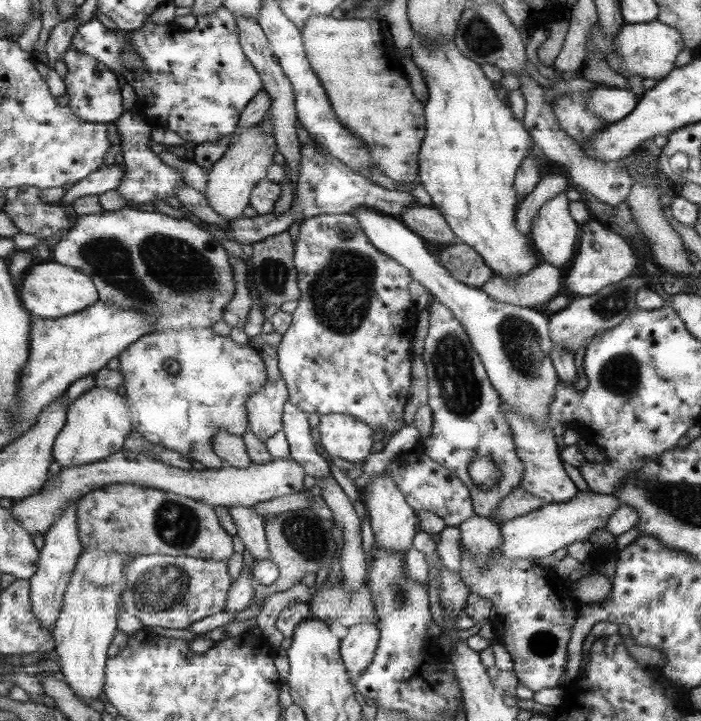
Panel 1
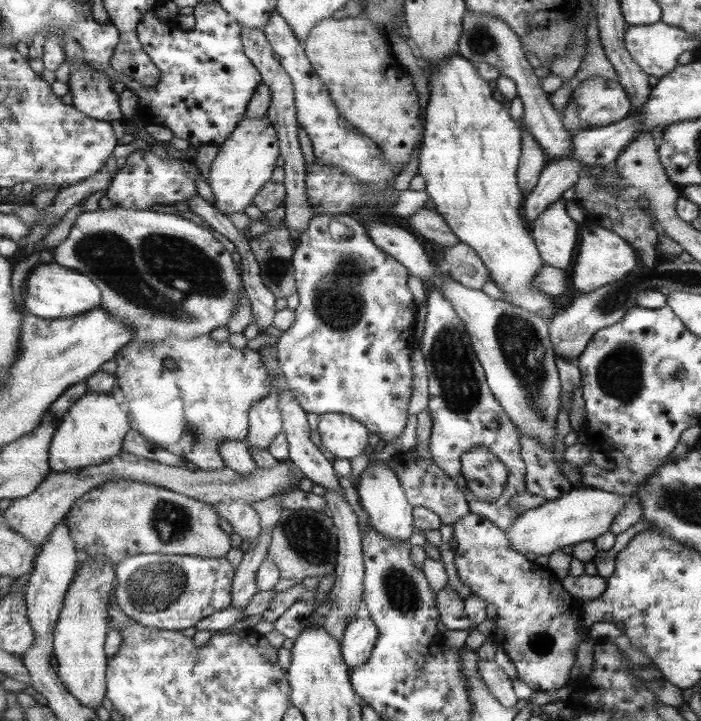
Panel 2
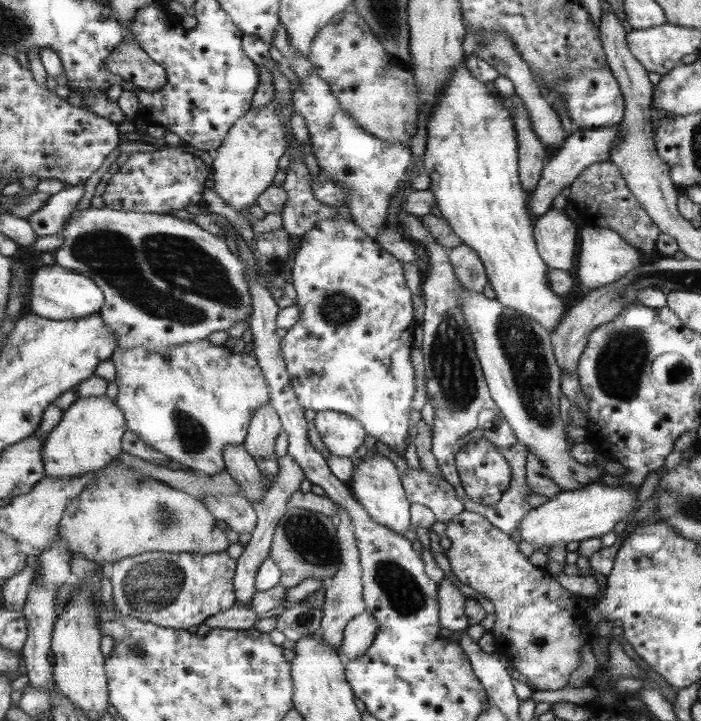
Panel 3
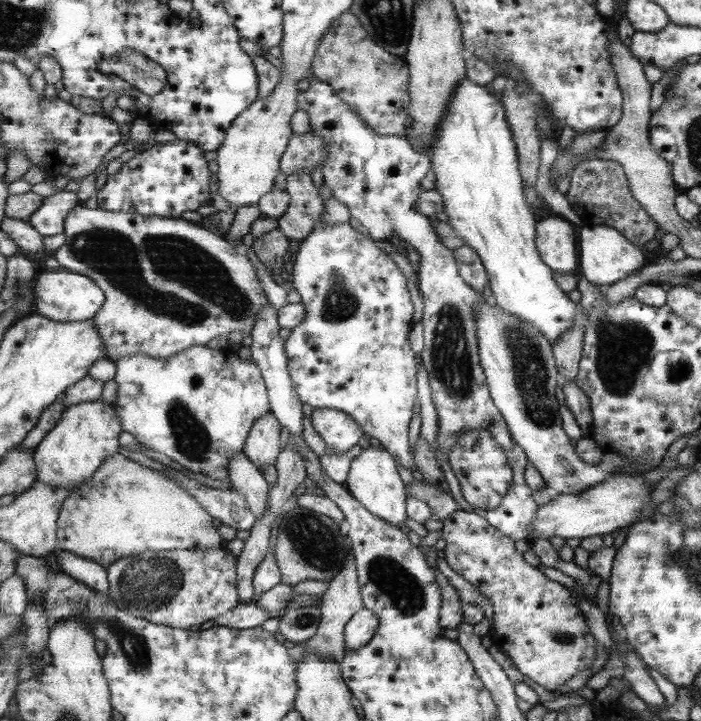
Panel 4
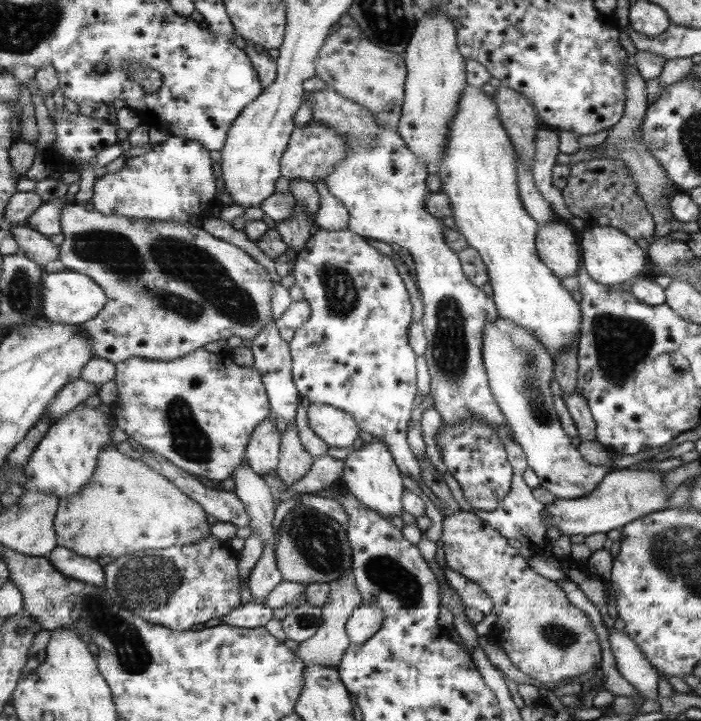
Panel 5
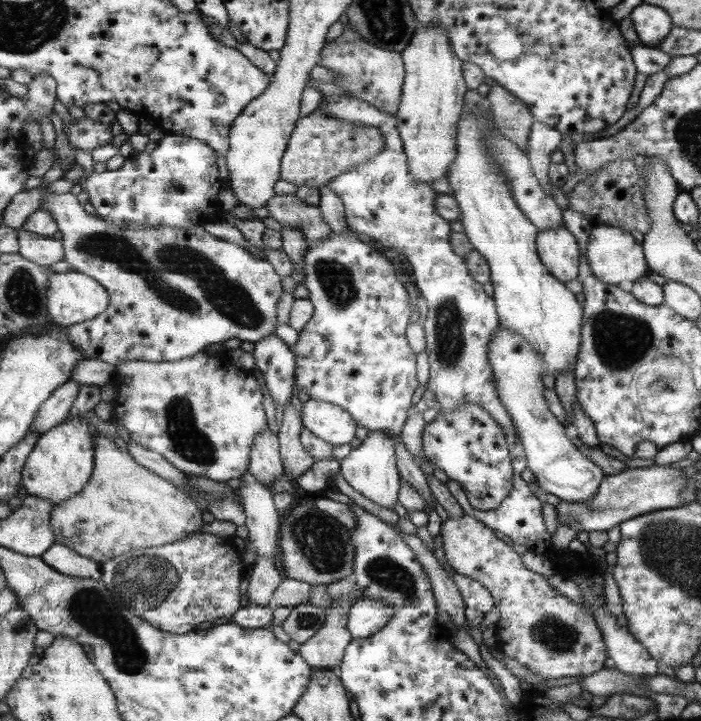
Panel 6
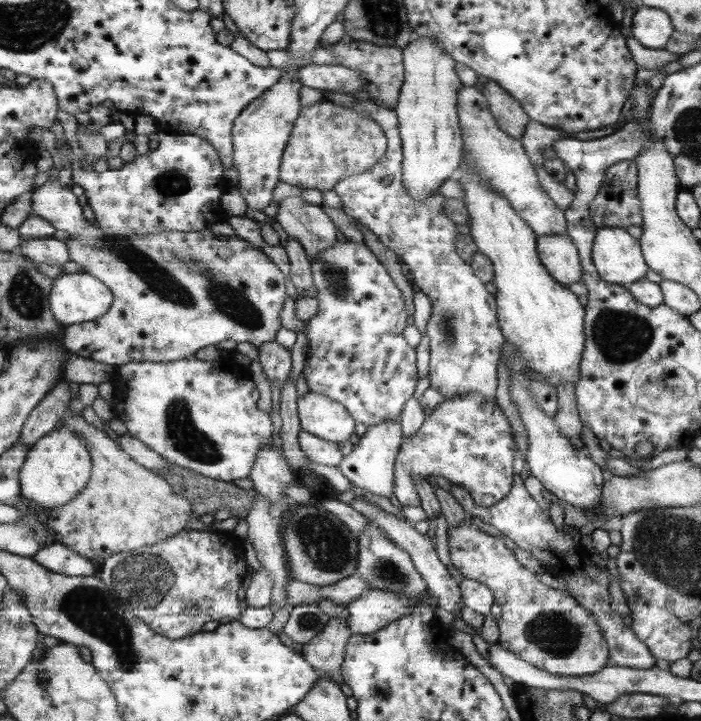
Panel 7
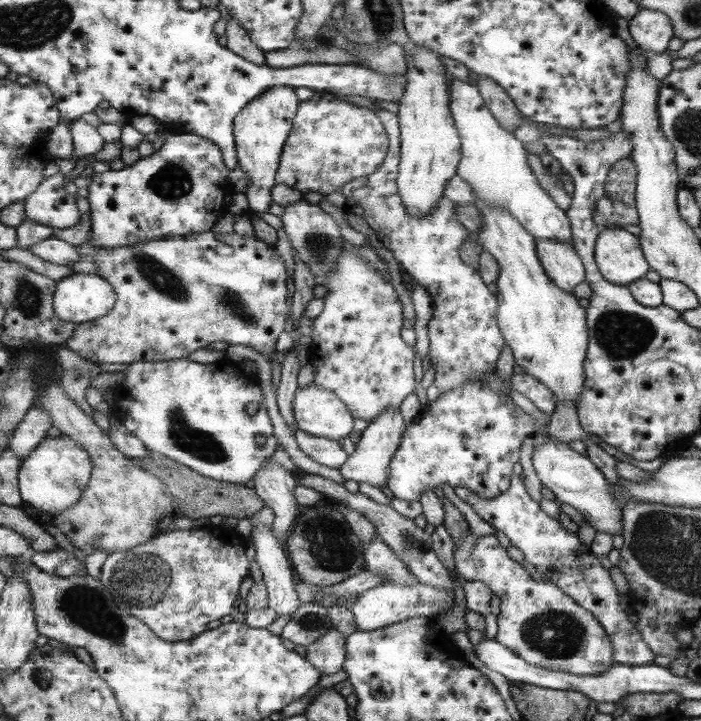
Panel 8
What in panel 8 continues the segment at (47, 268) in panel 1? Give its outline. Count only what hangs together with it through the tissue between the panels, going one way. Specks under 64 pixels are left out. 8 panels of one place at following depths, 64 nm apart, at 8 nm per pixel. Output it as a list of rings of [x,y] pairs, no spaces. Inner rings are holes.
[[[72,274],[55,284],[53,314],[76,326],[107,315],[114,308],[115,292],[97,274]]]

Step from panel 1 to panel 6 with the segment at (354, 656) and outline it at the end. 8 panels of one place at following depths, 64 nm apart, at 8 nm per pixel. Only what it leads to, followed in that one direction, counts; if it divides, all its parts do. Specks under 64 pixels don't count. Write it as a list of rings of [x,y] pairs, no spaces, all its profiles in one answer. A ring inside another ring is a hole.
[[[359,596],[351,603],[346,627],[353,639],[364,639],[383,628],[395,609],[384,600]]]

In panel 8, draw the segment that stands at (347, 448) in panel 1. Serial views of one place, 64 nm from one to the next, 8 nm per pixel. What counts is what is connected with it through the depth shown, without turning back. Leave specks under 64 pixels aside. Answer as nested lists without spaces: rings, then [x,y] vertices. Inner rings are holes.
[[[309,383],[296,388],[292,417],[296,430],[338,440],[353,432],[351,412],[333,392]]]

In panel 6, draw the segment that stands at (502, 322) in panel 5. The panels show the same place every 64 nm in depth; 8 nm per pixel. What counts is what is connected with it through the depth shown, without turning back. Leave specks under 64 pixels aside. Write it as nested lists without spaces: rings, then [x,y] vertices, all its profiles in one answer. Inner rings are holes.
[[[501,325],[497,326],[495,335],[491,337],[488,346],[488,363],[494,370],[494,387],[498,394],[498,400],[506,410],[512,424],[518,433],[518,438],[526,453],[526,468],[534,473],[534,480],[538,482],[539,488],[549,492],[562,502],[588,502],[596,495],[605,473],[599,465],[588,459],[581,449],[575,447],[563,434],[563,427],[553,413],[547,409],[547,401],[543,401],[543,388],[539,376],[544,372],[544,364],[540,356],[532,351],[532,346],[515,335],[505,331]]]

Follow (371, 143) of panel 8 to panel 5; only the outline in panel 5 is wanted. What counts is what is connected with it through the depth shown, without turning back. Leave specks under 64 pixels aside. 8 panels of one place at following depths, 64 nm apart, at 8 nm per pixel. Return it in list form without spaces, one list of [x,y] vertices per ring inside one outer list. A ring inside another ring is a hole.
[[[312,118],[301,128],[295,127],[290,134],[289,143],[282,154],[281,175],[290,180],[300,178],[313,184],[318,180],[324,181],[332,168],[340,160],[344,160],[344,156],[346,156],[346,138]]]

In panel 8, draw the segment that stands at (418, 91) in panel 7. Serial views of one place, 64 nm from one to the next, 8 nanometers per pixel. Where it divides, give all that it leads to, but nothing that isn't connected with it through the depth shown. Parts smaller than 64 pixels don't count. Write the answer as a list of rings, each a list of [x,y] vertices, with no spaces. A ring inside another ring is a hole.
[[[415,46],[406,63],[406,85],[398,104],[398,127],[401,140],[401,155],[398,160],[397,187],[406,213],[413,218],[423,218],[430,214],[444,196],[444,188],[451,178],[457,174],[457,166],[461,159],[461,138],[450,111],[450,97],[447,96],[446,76],[448,72],[439,63],[439,55],[424,46]]]

